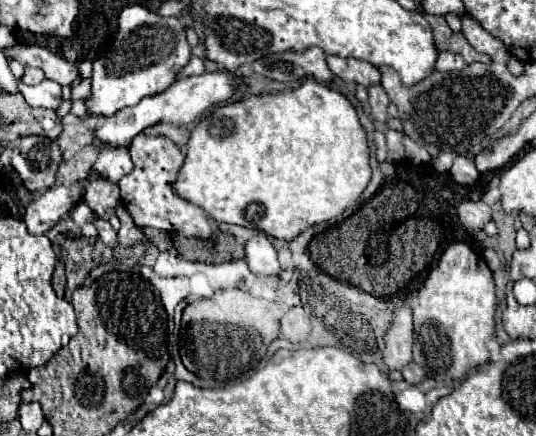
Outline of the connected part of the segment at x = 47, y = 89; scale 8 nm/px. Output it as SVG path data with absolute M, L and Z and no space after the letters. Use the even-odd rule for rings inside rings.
M43 80L37 86L27 86L19 82L17 88L25 96L29 106L39 106L39 108L51 108L57 110L61 106L61 84L53 80Z

